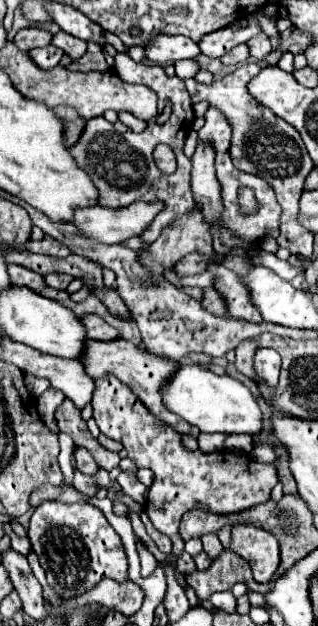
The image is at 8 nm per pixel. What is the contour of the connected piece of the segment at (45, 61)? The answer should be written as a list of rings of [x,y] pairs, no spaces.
[[[49,44],[49,46],[45,46],[45,48],[35,48],[35,50],[31,50],[29,56],[33,58],[35,64],[39,64],[39,66],[45,68],[45,70],[49,70],[49,68],[55,68],[55,66],[59,64],[59,60],[63,58],[63,52],[61,52],[57,46]]]

